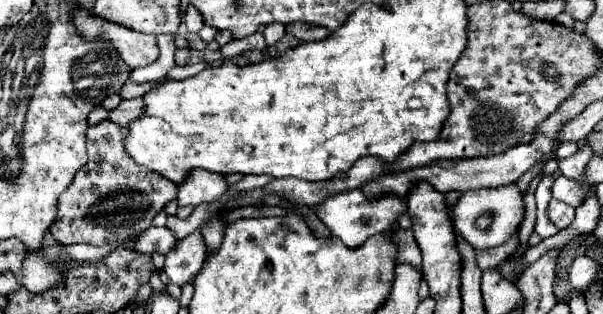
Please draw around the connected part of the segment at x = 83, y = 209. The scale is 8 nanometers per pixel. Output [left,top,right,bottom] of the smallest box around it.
[52,119,176,243]

